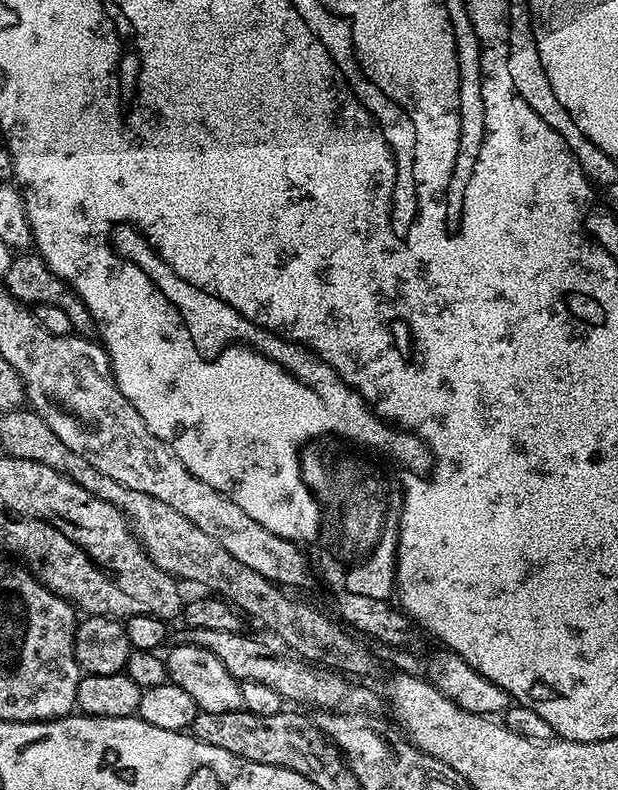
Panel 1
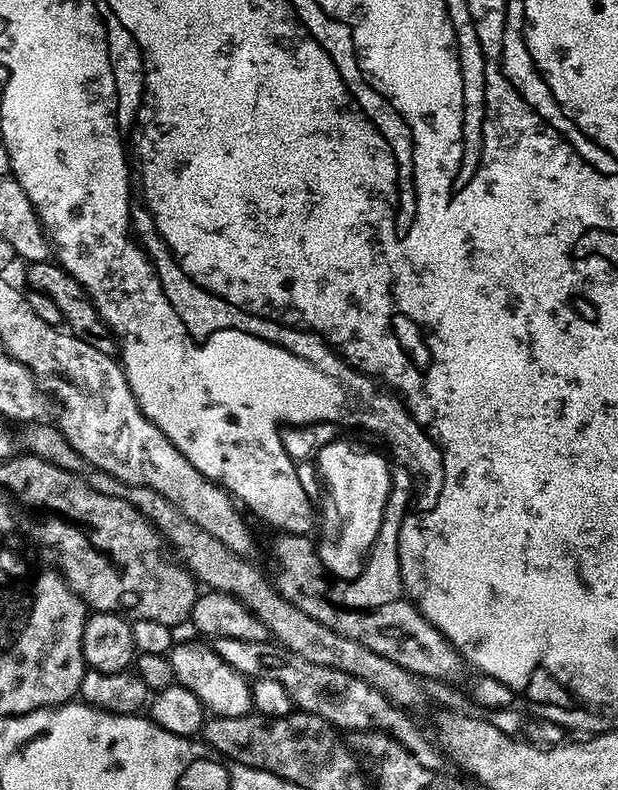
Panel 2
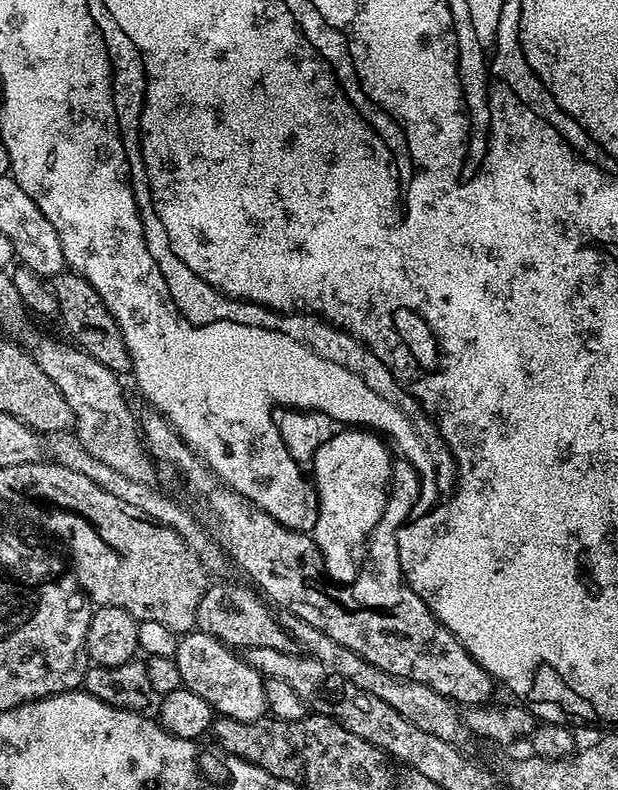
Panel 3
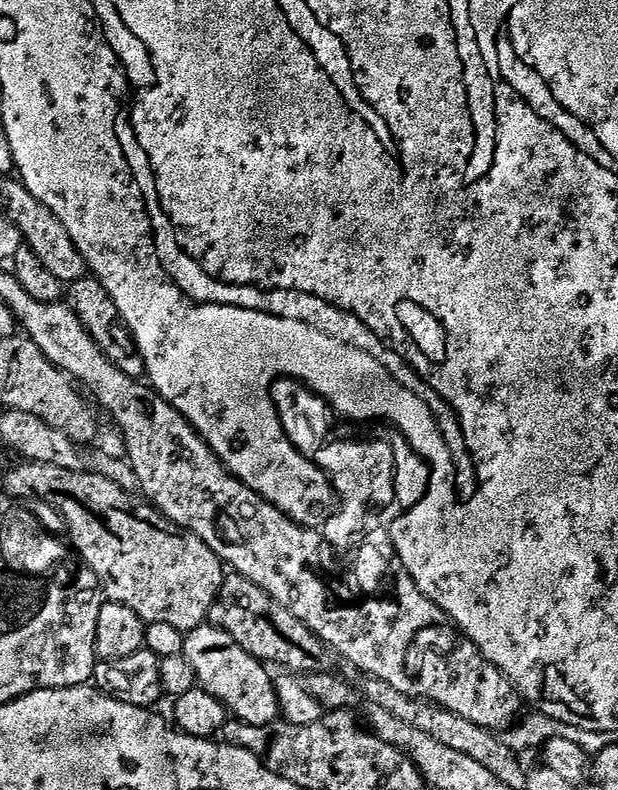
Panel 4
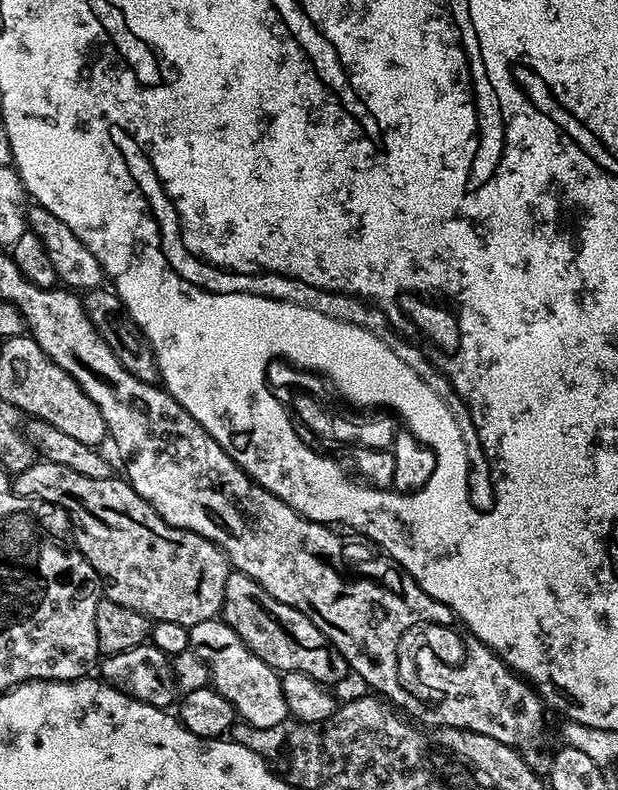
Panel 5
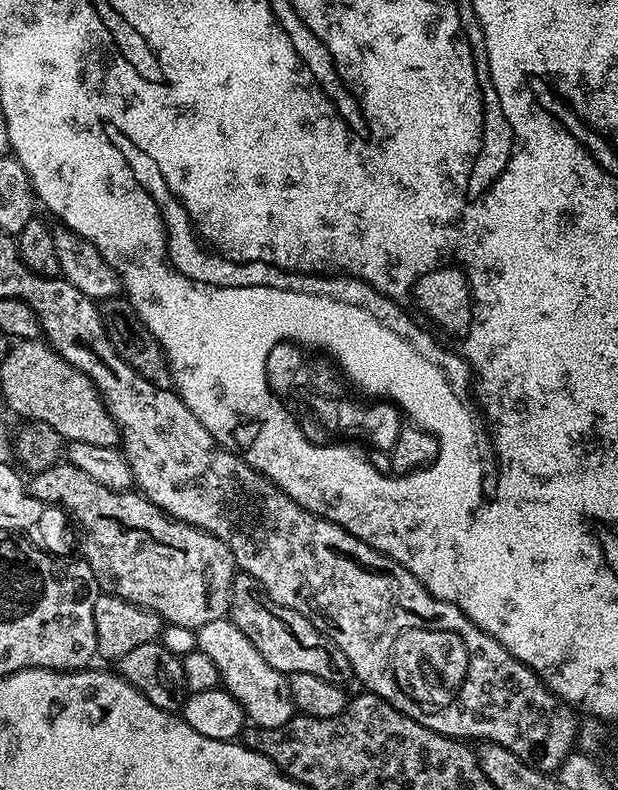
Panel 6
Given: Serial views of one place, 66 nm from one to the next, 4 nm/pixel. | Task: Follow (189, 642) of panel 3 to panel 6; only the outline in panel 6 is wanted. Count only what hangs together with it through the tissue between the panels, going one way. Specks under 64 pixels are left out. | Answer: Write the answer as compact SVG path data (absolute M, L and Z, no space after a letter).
M225 618L206 622L206 626L195 629L196 647L207 654L218 666L220 683L224 691L229 692L244 708L244 715L257 728L273 728L282 726L294 715L290 686L285 673L274 670L258 650L254 650L254 642L234 626L231 619Z

